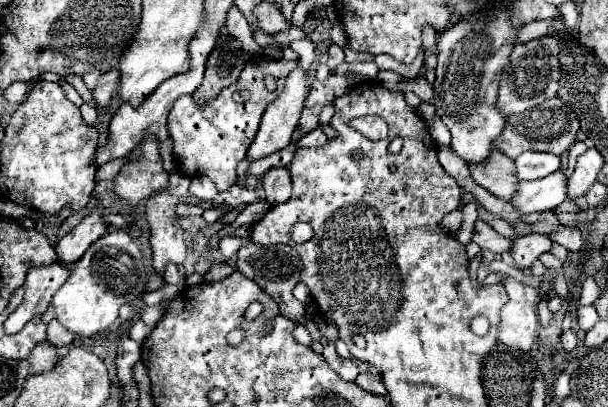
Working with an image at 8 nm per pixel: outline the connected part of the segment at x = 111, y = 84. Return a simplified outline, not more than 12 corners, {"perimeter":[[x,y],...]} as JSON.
{"perimeter":[[120,71],[102,73],[92,93],[102,109],[118,95]]}

